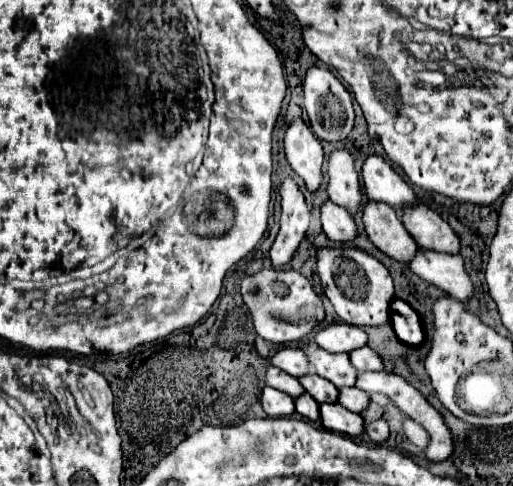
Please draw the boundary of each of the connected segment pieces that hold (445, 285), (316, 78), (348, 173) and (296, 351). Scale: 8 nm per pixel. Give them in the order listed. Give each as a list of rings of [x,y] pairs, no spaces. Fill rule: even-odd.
[[[418,248],[410,270],[462,304],[468,304],[474,298],[472,280],[464,270],[464,260],[458,254],[448,256],[442,252],[428,252]]]
[[[312,66],[306,72],[304,78],[304,106],[310,118],[310,128],[312,132],[324,140],[324,142],[342,142],[348,138],[348,134],[354,128],[354,106],[352,106],[352,98],[348,94],[348,90],[344,88],[344,84],[328,70],[328,68],[320,68],[320,66]]]
[[[336,150],[330,154],[328,164],[328,196],[334,204],[356,214],[362,206],[364,192],[360,186],[360,176],[354,168],[354,160],[346,150]]]
[[[284,348],[280,350],[274,358],[272,358],[272,364],[296,378],[304,376],[310,372],[310,364],[308,364],[308,356],[304,350],[300,348]]]

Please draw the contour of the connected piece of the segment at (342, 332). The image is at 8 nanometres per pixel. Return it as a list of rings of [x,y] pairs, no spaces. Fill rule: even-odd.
[[[330,324],[316,334],[316,344],[326,352],[352,352],[366,346],[366,342],[366,332],[348,324]]]

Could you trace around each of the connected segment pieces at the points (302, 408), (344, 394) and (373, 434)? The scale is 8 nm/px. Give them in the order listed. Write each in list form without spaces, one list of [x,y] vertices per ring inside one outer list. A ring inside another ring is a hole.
[[[308,394],[296,398],[296,412],[312,422],[320,420],[320,404],[316,404],[316,400],[312,400],[312,396]]]
[[[356,386],[354,388],[342,388],[340,390],[340,404],[344,404],[344,408],[348,408],[350,412],[362,412],[368,408],[370,396]]]
[[[376,420],[372,424],[366,426],[366,432],[370,434],[370,438],[378,444],[384,444],[388,440],[388,424],[384,420]]]

